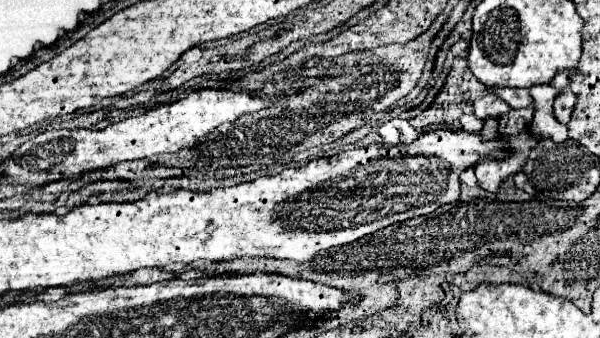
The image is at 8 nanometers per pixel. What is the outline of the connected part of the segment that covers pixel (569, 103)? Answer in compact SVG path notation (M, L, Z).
M562 90L562 94L556 98L554 102L554 116L558 118L558 122L562 124L568 124L570 122L570 116L572 116L572 110L576 106L576 98L574 98L574 92L572 90Z

